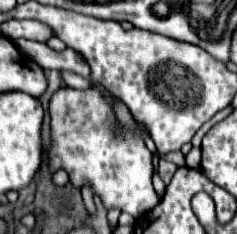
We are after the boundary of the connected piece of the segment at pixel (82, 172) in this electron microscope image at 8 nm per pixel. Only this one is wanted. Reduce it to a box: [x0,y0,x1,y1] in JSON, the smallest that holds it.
[50,90,160,218]

